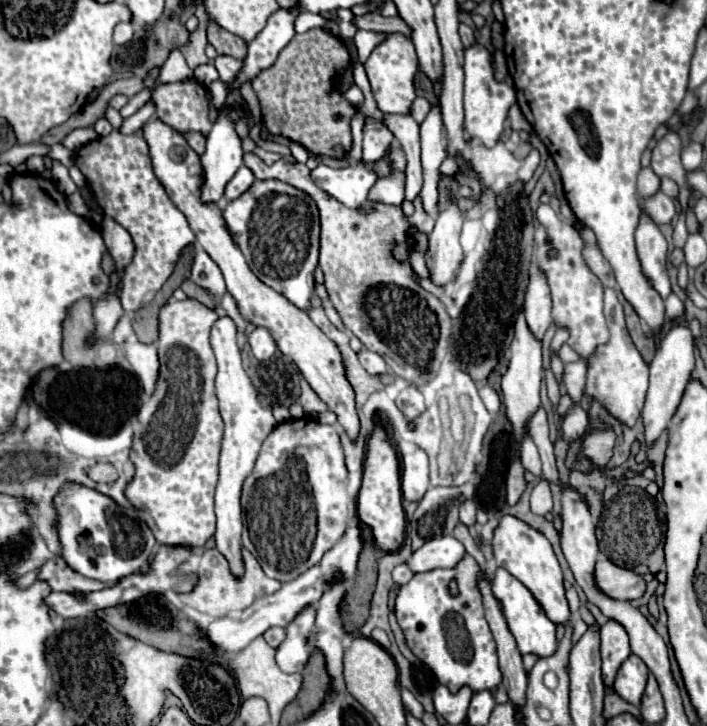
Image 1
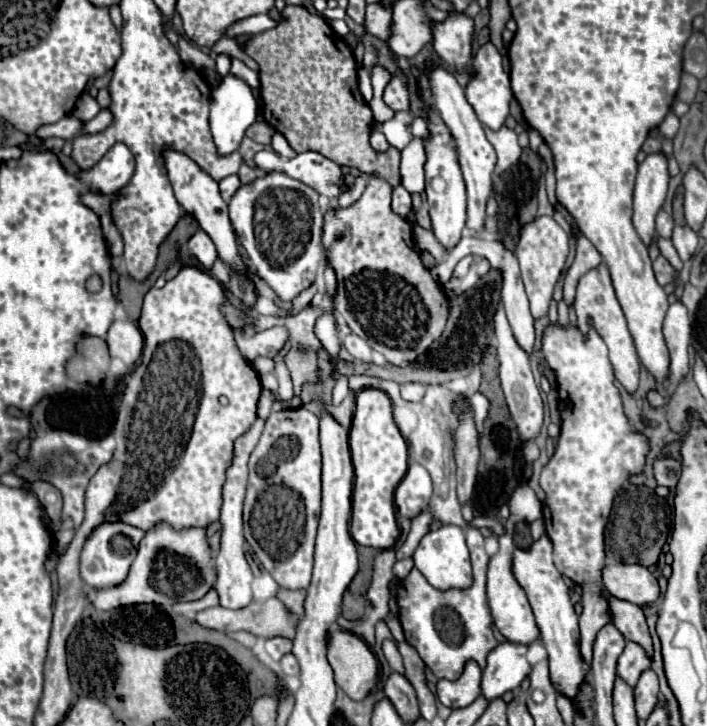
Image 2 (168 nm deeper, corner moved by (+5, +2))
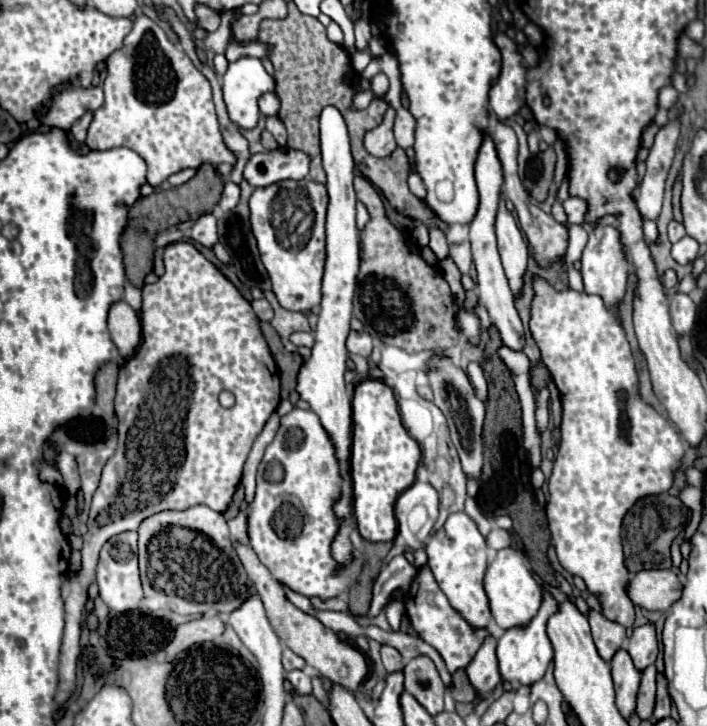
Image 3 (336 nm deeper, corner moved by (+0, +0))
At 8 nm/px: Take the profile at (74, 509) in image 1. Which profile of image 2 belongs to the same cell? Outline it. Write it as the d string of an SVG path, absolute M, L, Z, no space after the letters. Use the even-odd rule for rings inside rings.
M103 522L97 528L93 528L93 532L85 540L85 546L79 558L79 570L81 570L83 582L91 588L109 588L109 586L121 584L127 578L129 566L137 556L137 548L143 536L145 536L145 530L129 526L125 522Z

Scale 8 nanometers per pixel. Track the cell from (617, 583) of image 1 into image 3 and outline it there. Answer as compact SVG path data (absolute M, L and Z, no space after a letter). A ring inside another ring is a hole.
M642 570L632 576L626 592L636 606L666 612L680 600L682 584L672 570Z

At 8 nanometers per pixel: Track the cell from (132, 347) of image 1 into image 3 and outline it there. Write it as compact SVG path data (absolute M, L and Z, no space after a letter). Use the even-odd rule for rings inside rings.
M124 300L110 306L108 330L122 358L128 358L140 344L140 318L138 312Z

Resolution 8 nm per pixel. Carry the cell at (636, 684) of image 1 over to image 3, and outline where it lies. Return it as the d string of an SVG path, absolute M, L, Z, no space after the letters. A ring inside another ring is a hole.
M644 624L644 626L634 628L626 650L632 656L634 666L638 670L644 670L646 666L654 664L654 660L658 656L658 642L656 642L654 624Z

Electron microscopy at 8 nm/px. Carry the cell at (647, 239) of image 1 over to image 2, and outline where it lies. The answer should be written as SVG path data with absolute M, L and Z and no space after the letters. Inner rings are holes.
M649 154L641 164L633 194L633 226L645 246L655 236L655 216L667 194L667 160L661 154Z

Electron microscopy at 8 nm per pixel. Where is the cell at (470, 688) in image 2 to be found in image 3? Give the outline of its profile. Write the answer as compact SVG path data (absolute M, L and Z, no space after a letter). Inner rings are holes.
M492 634L484 638L474 660L466 666L466 672L472 686L482 696L486 696L496 688L496 684L500 682L500 672L498 672L498 658L496 658L496 638Z

